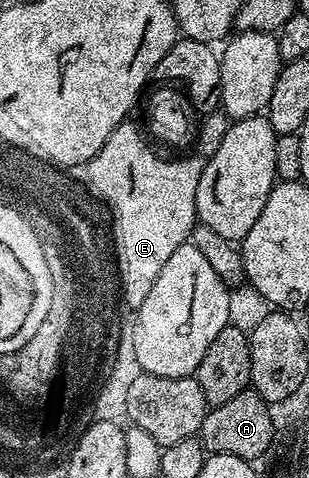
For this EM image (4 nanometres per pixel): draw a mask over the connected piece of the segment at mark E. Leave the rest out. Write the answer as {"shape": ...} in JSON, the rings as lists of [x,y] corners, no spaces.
{"shape":[[[132,120],[121,122],[111,135],[107,135],[107,143],[99,147],[99,151],[91,160],[85,162],[83,174],[89,188],[101,193],[106,205],[111,207],[113,216],[113,231],[111,250],[117,265],[117,276],[120,282],[120,292],[124,304],[136,307],[147,299],[155,279],[159,279],[159,271],[179,251],[181,245],[190,240],[197,220],[197,188],[199,179],[205,170],[205,161],[200,156],[181,157],[178,161],[168,161],[160,157],[147,142],[141,138],[141,133],[132,125]]]}

